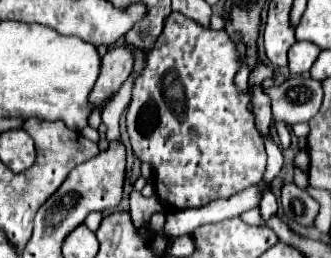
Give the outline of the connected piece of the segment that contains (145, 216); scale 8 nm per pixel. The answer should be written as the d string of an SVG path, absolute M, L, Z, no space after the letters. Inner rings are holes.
M131 191L129 203L131 203L129 215L131 215L131 221L133 221L135 227L143 227L149 221L149 217L153 215L153 211L165 209L165 205L159 201L157 195L143 197L139 191Z

